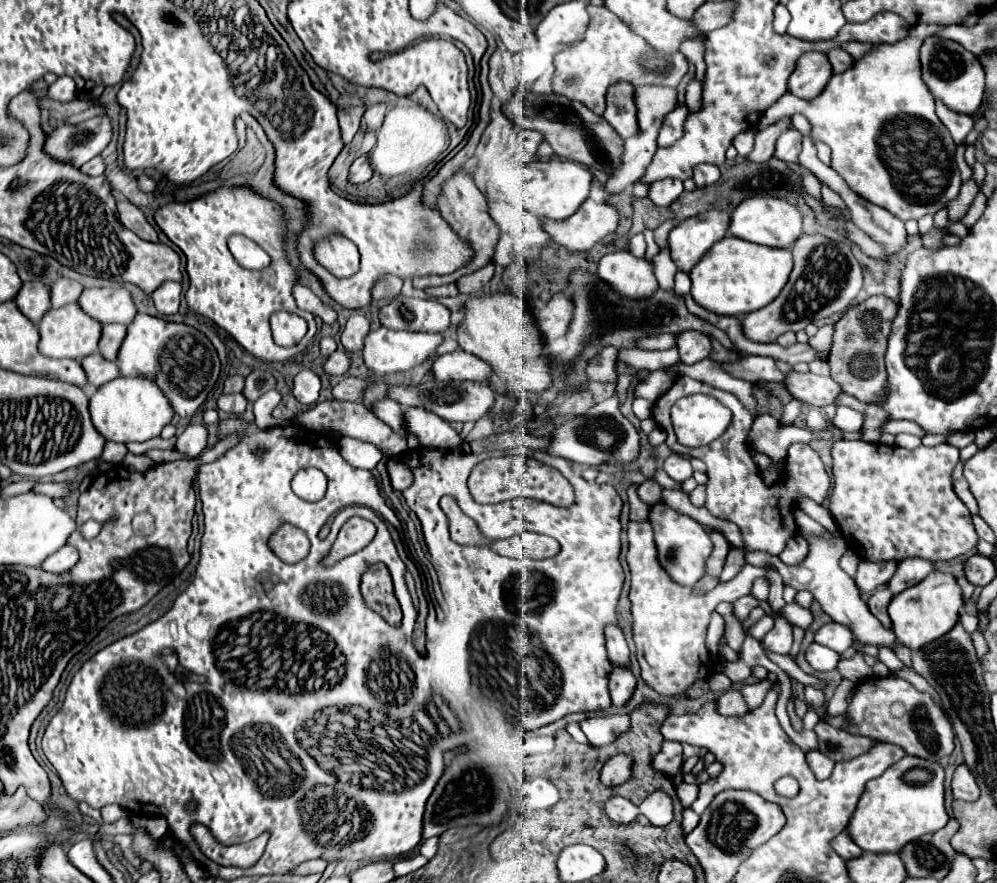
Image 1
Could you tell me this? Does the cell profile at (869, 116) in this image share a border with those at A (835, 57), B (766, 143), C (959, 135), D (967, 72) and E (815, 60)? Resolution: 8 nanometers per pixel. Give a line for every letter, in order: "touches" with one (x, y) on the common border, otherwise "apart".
A: touches (846, 68)
B: touches (782, 117)
C: touches (943, 123)
D: touches (921, 67)
E: touches (814, 96)

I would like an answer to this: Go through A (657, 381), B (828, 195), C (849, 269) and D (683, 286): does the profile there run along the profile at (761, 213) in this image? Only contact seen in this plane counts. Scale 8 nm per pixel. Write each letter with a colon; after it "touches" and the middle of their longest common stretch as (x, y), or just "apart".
A: apart
B: apart
C: touches (795, 239)
D: apart

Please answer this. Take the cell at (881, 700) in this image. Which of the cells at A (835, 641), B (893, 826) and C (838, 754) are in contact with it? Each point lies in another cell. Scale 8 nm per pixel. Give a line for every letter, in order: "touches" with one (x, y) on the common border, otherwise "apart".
A: apart
B: touches (921, 757)
C: touches (861, 735)

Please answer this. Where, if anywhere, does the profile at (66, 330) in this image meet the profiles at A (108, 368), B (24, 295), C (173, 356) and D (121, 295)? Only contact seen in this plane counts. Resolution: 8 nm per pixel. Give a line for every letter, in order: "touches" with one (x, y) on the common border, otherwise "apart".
A: touches (88, 354)
B: touches (43, 315)
C: apart
D: touches (88, 314)

